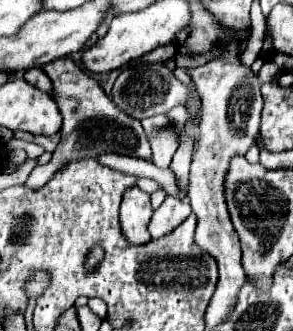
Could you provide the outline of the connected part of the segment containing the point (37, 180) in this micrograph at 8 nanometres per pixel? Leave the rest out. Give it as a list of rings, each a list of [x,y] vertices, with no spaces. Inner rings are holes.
[[[70,57],[54,59],[52,63],[48,63],[48,67],[42,67],[42,69],[54,83],[54,101],[58,103],[60,113],[64,117],[64,125],[60,129],[62,141],[48,165],[34,167],[34,171],[26,181],[26,187],[40,189],[52,179],[52,175],[60,167],[64,167],[64,163],[72,163],[84,157],[98,157],[104,151],[116,151],[116,153],[124,153],[140,159],[152,159],[152,149],[140,121],[124,115],[112,103],[112,99],[102,91],[100,83],[90,75],[86,75],[86,71],[82,71]]]

